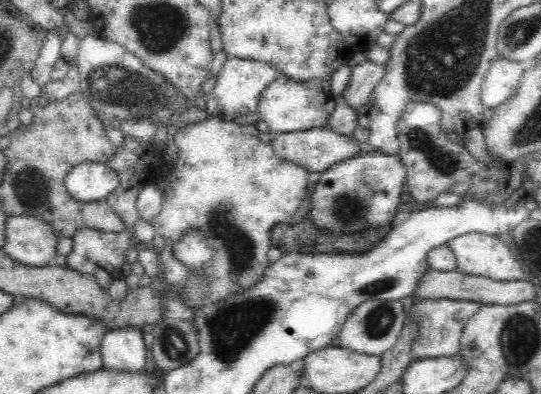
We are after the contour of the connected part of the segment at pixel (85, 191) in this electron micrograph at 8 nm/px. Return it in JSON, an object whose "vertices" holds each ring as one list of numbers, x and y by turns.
{"vertices":[[83,162,68,170,64,186,73,199,102,201,118,186,118,173,103,162]]}

